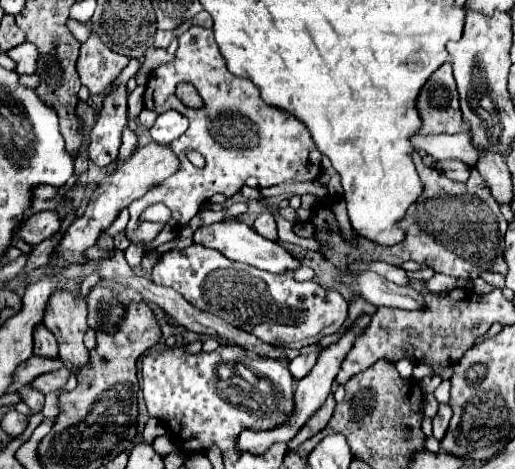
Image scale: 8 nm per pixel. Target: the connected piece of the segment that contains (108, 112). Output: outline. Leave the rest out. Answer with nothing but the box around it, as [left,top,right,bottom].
[89,86,127,168]

